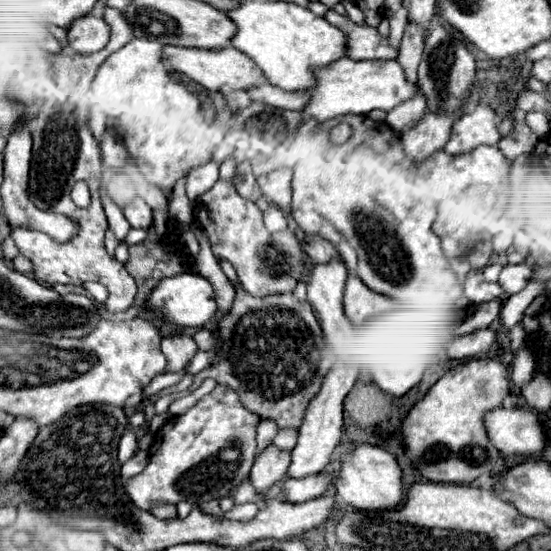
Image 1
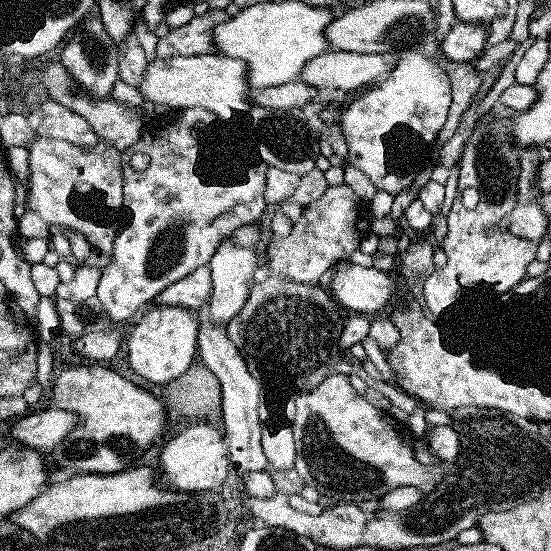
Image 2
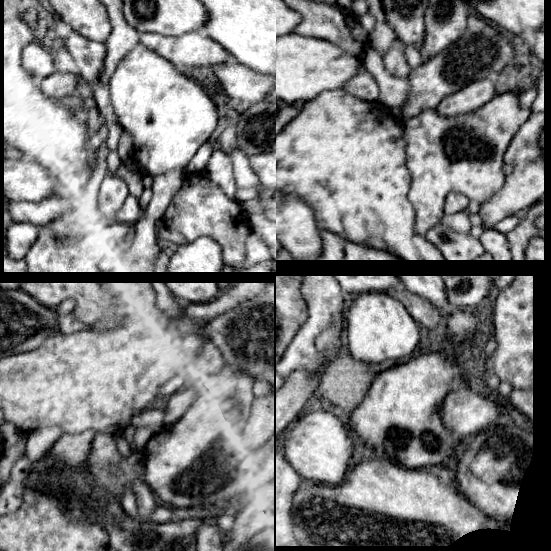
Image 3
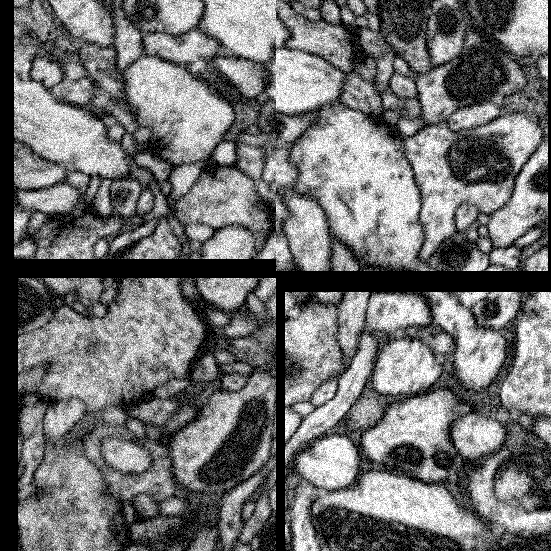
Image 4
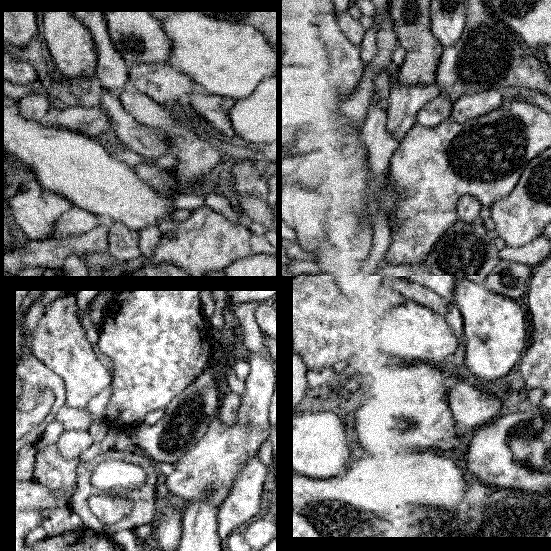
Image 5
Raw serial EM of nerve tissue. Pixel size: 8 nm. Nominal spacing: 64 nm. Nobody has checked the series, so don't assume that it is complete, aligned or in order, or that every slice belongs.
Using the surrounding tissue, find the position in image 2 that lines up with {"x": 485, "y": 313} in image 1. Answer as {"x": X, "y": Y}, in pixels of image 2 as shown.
{"x": 76, "y": 319}

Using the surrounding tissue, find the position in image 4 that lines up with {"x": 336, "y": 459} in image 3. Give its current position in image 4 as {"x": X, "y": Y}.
{"x": 355, "y": 472}

